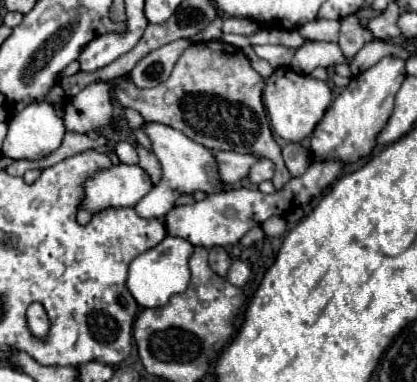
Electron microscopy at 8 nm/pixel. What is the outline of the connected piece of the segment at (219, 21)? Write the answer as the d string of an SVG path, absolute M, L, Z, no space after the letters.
M217 16L213 20L213 24L209 24L209 28L205 28L205 32L197 32L197 36L191 36L189 40L191 42L203 42L203 40L219 40L223 36L221 32L221 26L223 26L223 18Z

